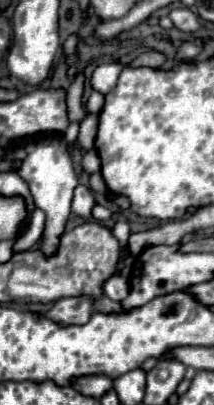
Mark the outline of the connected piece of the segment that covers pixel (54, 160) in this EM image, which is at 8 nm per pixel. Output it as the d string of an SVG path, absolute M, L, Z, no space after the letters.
M61 143L61 145L37 145L33 149L33 153L27 155L27 159L23 161L23 165L17 173L29 185L35 207L39 207L47 217L39 249L43 255L53 255L53 251L57 251L57 243L61 241L61 235L65 233L65 223L67 223L69 213L71 213L73 191L77 187L77 173L73 169L71 155L67 153L67 145L65 143Z

